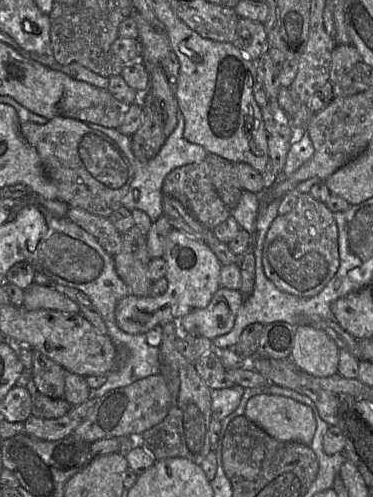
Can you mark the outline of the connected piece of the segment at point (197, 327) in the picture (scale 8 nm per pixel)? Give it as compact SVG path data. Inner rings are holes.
M219 288L206 308L195 309L179 320L181 334L210 340L228 334L234 327L243 301L238 290Z

